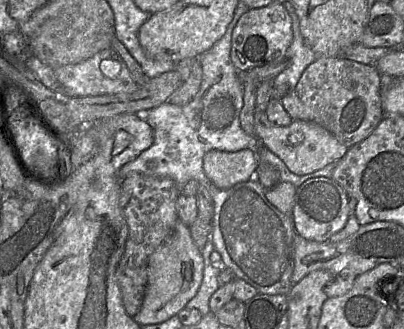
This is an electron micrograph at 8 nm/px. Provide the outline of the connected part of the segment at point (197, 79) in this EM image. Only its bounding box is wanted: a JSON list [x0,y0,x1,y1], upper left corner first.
[168,57,203,106]

